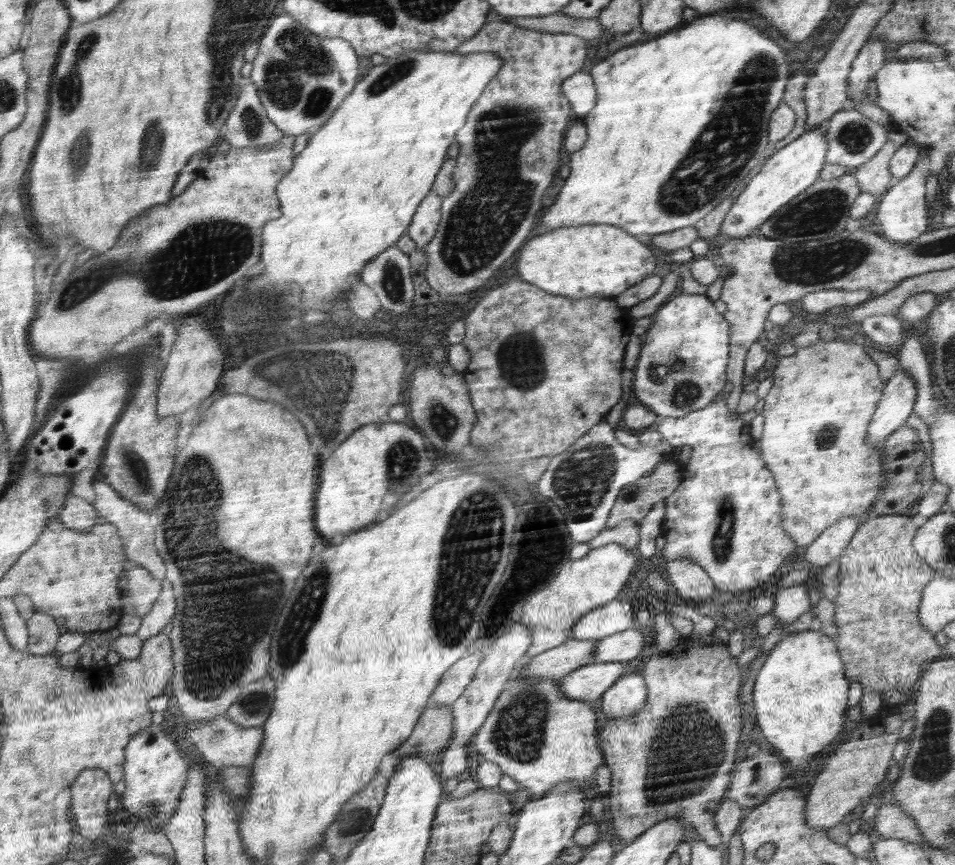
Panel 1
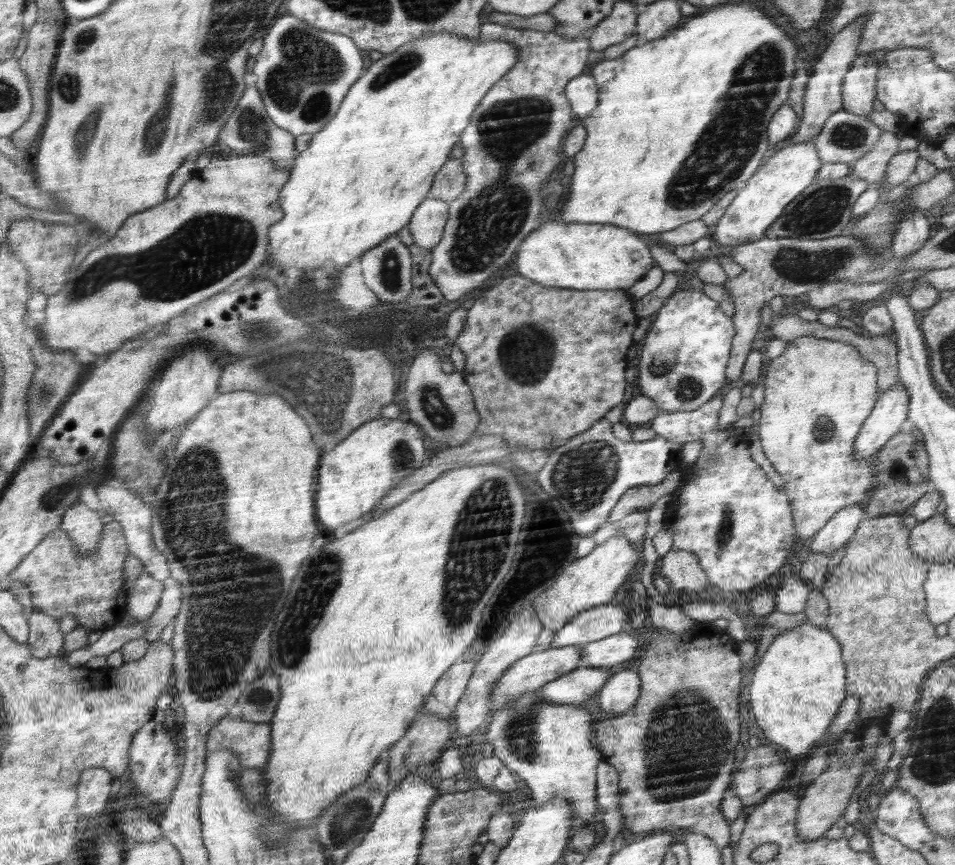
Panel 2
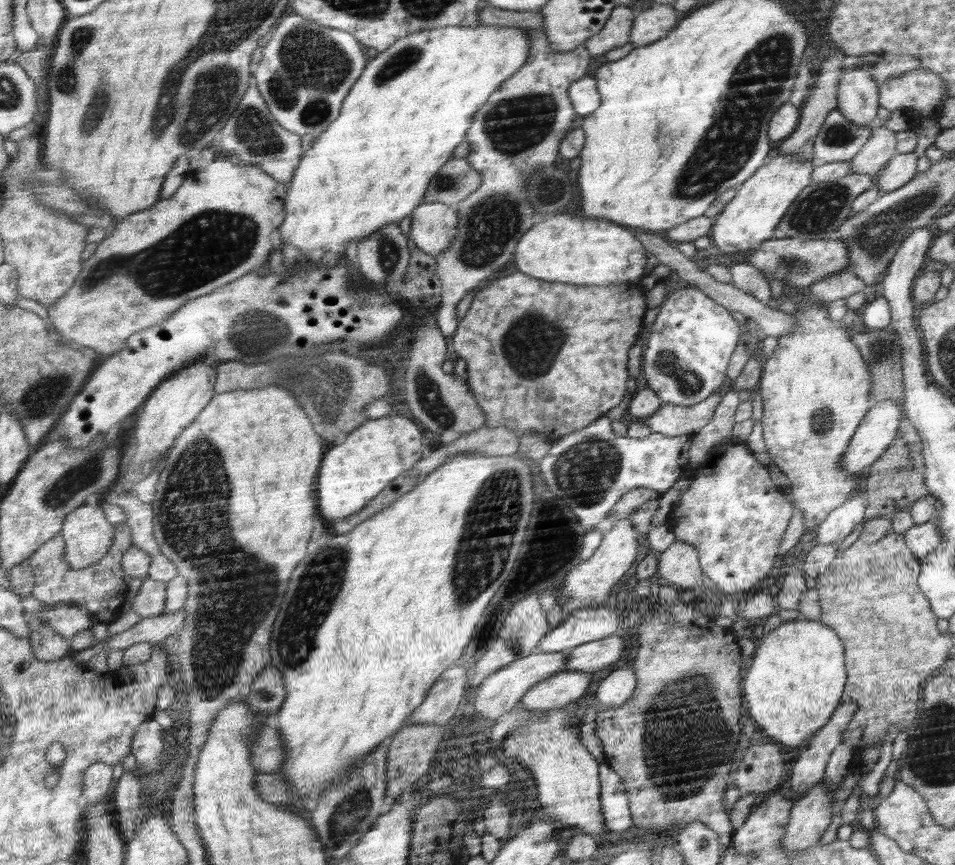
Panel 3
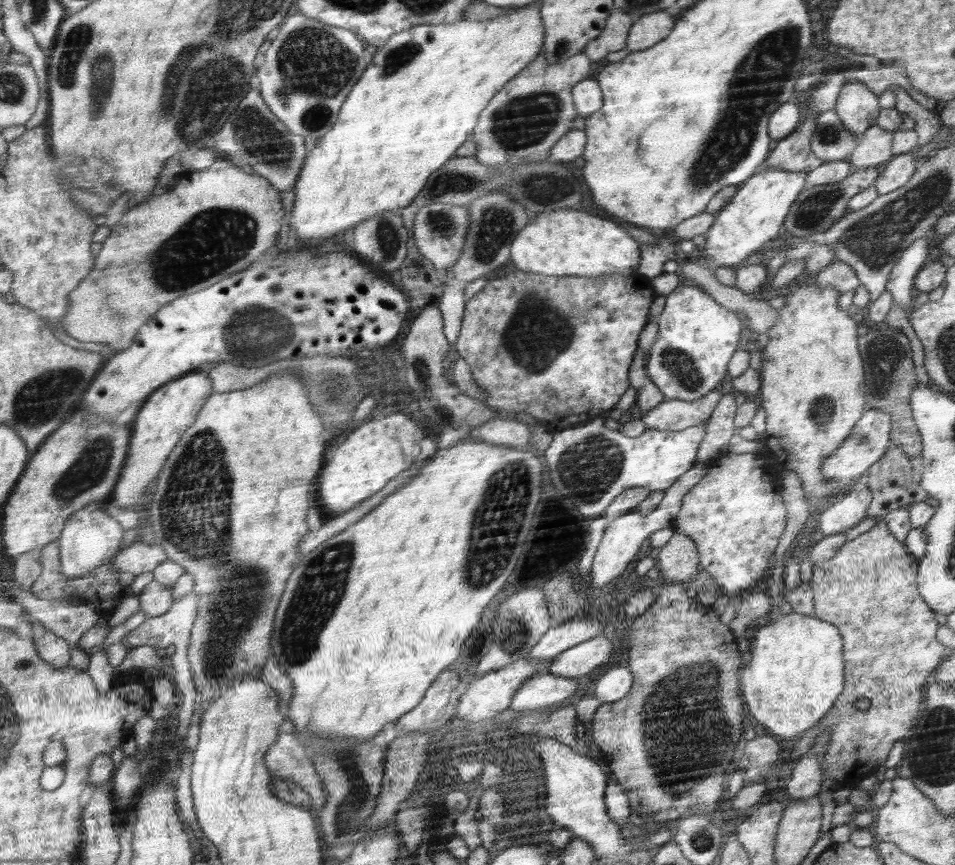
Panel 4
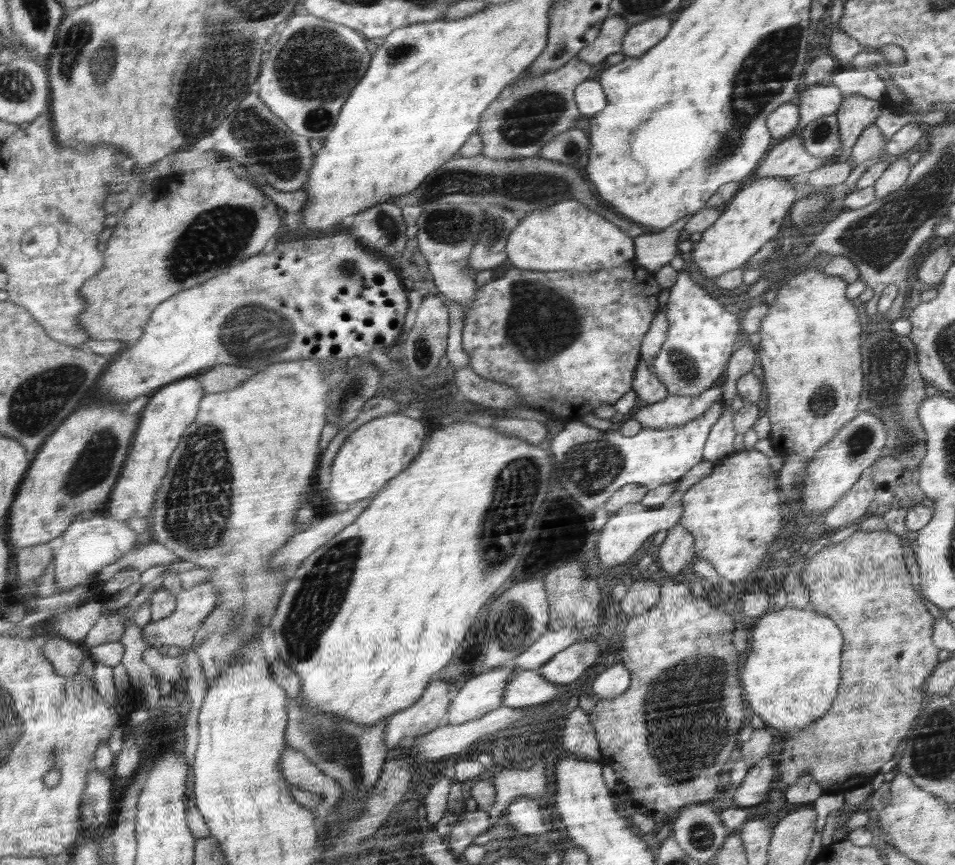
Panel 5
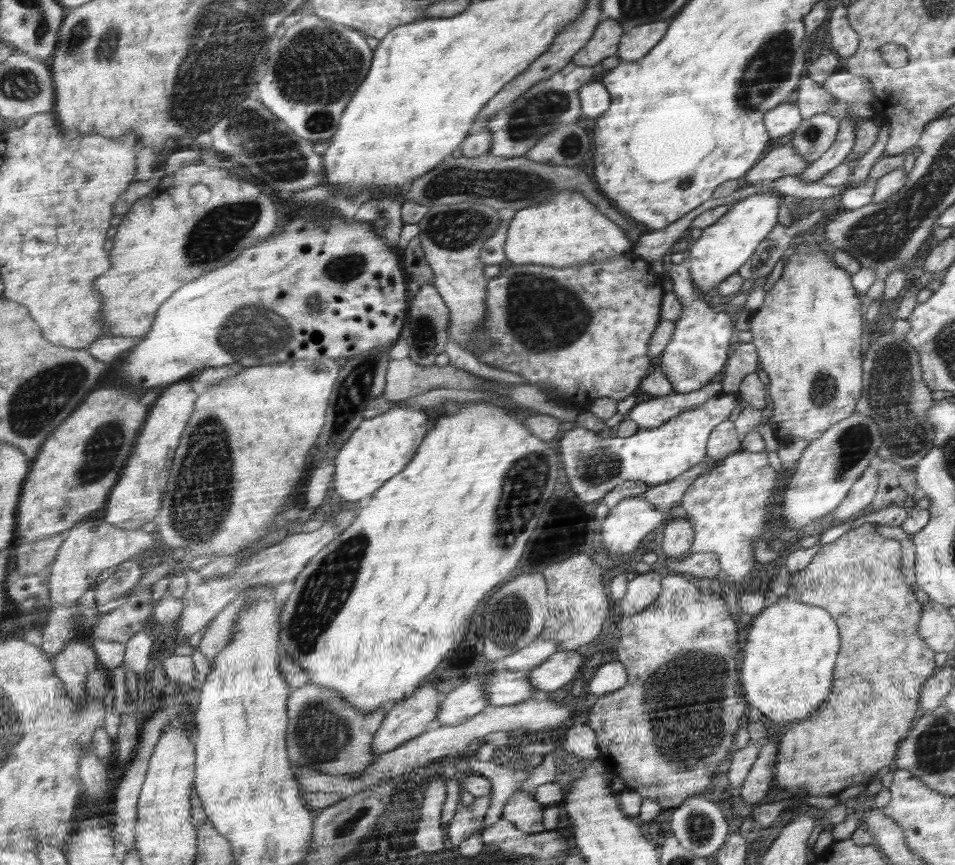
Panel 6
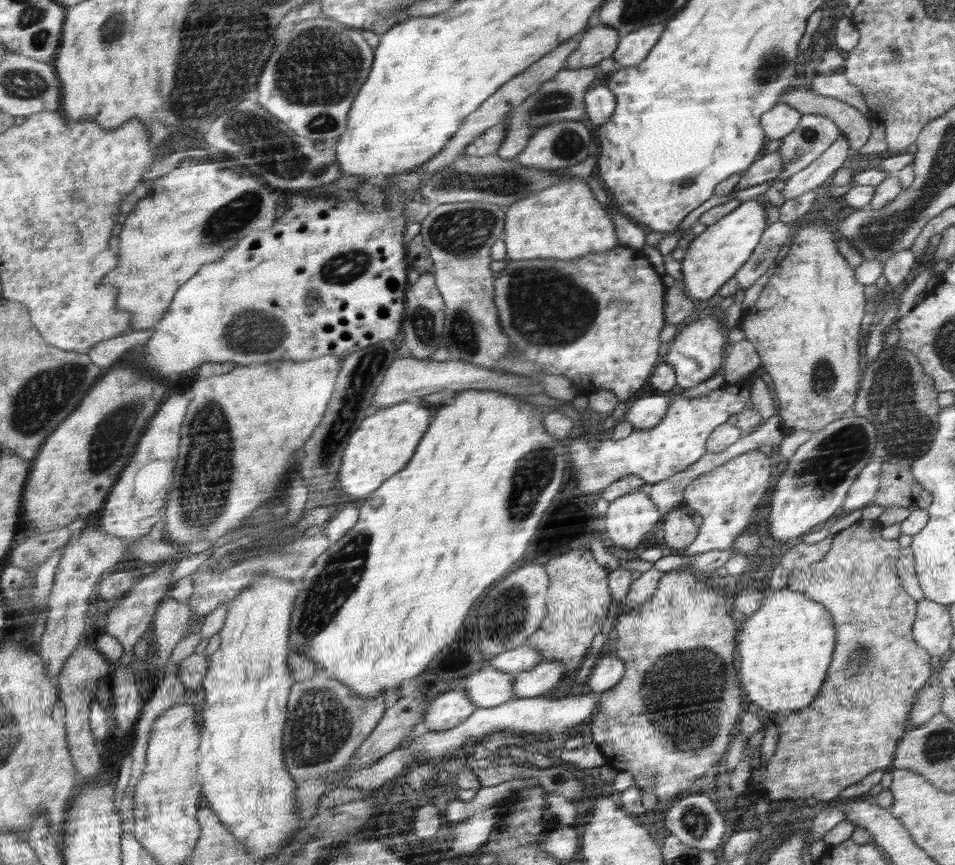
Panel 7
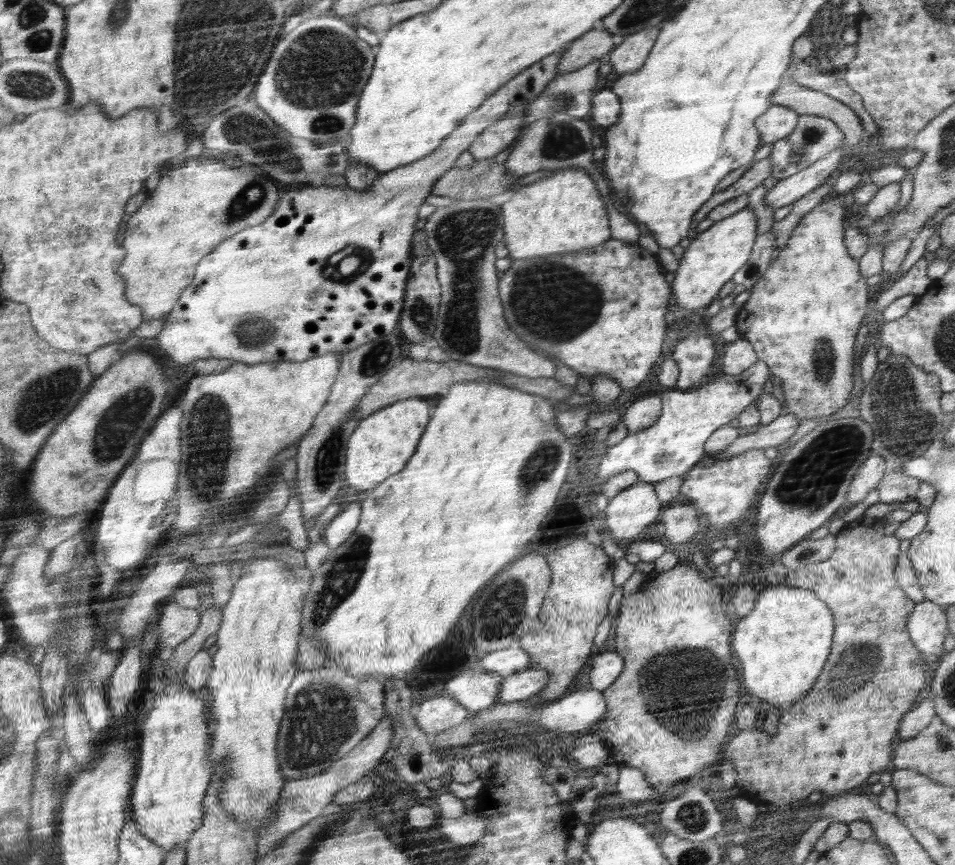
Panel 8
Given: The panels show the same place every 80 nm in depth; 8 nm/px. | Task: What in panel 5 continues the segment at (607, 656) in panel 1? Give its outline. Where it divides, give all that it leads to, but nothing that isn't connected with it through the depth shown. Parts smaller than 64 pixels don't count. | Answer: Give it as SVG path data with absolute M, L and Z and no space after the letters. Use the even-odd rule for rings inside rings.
M578 641L550 658L538 668L538 672L550 682L568 685L568 682L580 678L588 668L592 668L598 656L600 647L595 641Z

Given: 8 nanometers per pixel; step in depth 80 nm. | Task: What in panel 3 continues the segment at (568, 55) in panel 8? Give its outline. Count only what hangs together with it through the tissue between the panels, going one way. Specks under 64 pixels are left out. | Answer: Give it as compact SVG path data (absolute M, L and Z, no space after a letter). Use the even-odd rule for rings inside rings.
M616 6L604 28L586 40L586 46L592 56L600 56L609 50L618 48L630 40L630 32L635 16L627 6Z

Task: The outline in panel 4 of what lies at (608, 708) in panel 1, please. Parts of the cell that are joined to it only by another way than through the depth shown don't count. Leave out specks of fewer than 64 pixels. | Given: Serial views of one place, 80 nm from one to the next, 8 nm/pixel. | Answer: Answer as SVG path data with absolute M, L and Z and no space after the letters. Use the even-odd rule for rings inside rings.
M616 666L616 668L610 668L596 682L594 694L598 700L601 700L601 704L615 703L622 700L631 691L632 686L634 686L634 673L631 669Z

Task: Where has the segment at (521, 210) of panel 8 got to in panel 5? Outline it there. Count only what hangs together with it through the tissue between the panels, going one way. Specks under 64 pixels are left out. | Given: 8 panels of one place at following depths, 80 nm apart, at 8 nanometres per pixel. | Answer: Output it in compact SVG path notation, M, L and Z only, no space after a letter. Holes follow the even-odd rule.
M575 198L529 212L510 238L508 258L516 269L544 271L600 271L634 260L635 241L612 222L590 212Z

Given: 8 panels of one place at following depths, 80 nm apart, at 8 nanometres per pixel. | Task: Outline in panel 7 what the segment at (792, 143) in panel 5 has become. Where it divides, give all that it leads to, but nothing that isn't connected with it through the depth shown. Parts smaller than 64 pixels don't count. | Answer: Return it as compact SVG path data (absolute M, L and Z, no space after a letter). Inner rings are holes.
M774 151L773 153L765 153L764 156L760 157L760 160L756 160L754 164L751 164L746 170L742 172L743 178L740 180L740 183L737 184L733 192L730 192L726 195L731 195L732 193L737 193L738 191L744 190L745 188L750 188L753 186L758 186L762 183L768 183L773 179L776 179L781 172L785 171L785 164L783 163L783 158L780 156L778 151Z

